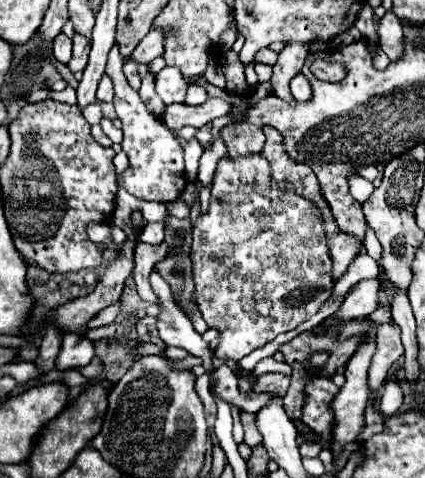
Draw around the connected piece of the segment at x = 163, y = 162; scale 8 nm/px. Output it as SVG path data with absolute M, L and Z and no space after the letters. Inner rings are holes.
M118 46L108 54L108 64L106 64L106 74L114 82L114 106L116 114L122 120L122 150L128 154L130 166L122 174L122 184L124 188L140 198L140 200L152 200L152 202L174 202L178 200L180 192L186 188L186 176L184 176L184 150L180 142L174 138L174 134L160 122L156 120L144 102L140 102L140 96L132 86L128 84L124 72L122 72L122 56L118 52Z

